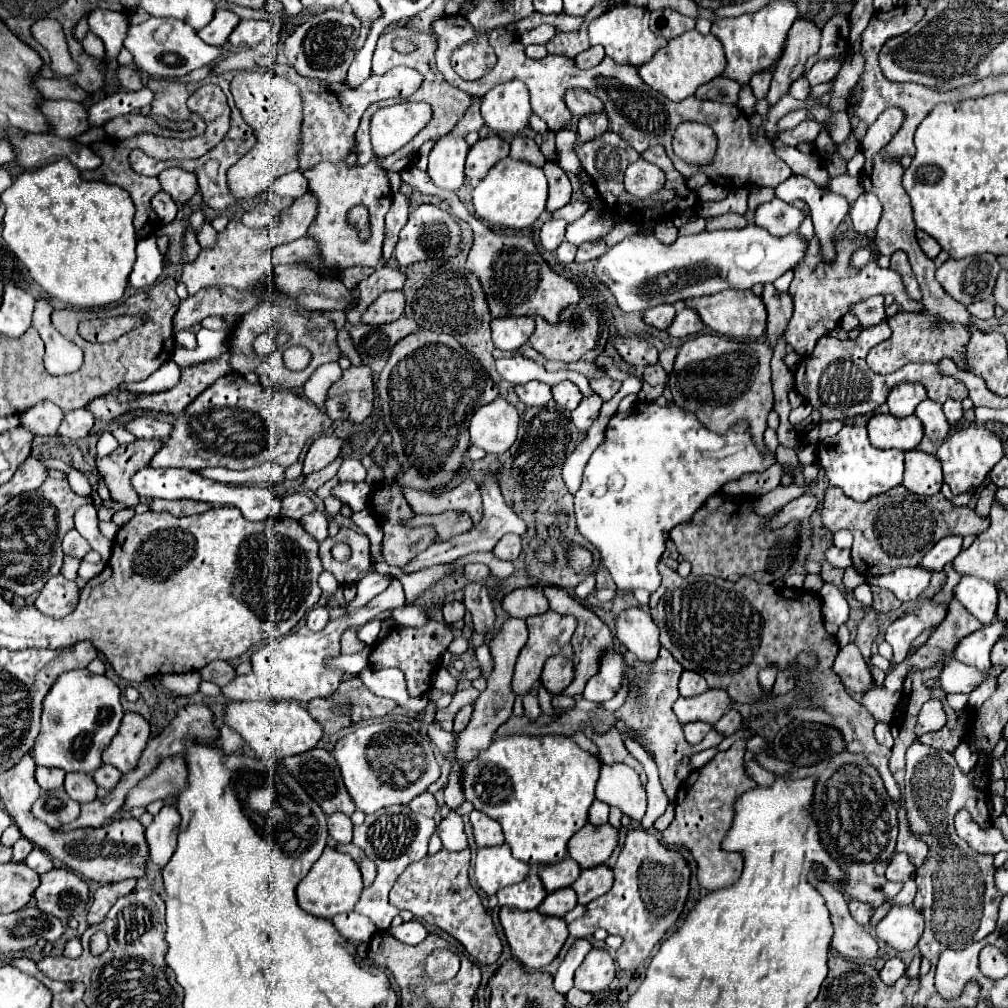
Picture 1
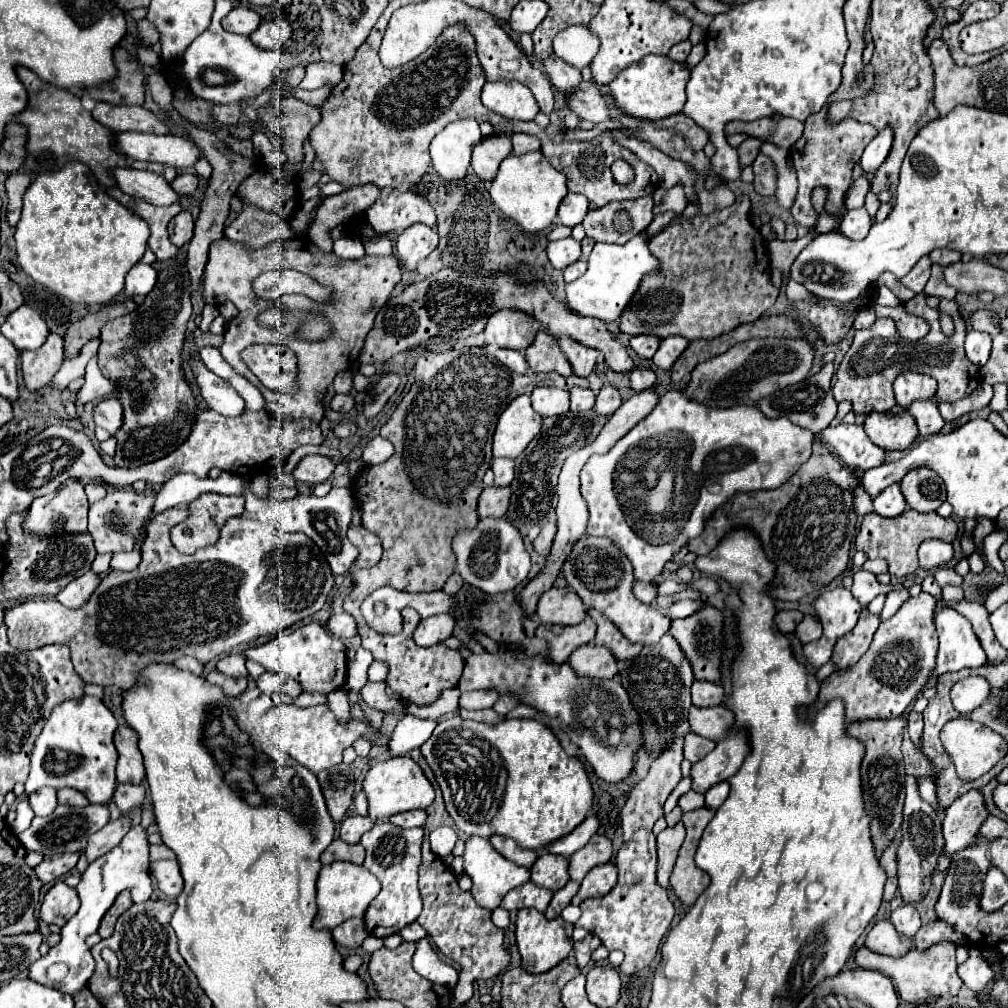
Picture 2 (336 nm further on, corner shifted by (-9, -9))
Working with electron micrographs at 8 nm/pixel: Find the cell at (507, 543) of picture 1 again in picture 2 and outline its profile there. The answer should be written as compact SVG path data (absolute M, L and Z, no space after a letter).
M549 520L547 522L547 528L541 528L539 536L535 538L535 552L539 552L541 556L547 556L551 552L551 546L553 546L553 538L555 538L555 532L557 532L557 520Z

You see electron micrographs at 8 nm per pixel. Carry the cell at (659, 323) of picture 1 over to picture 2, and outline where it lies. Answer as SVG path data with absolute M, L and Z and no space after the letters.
M641 334L641 336L633 336L631 338L631 348L641 356L641 358L651 358L655 352L657 352L657 348L659 348L659 338L657 336L645 336L645 334Z

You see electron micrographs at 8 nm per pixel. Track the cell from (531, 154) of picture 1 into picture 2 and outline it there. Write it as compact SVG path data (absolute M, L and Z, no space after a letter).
M515 132L515 134L513 134L513 152L515 152L515 154L533 152L533 150L539 150L539 148L541 148L539 138L529 136L529 134L523 134L523 132Z

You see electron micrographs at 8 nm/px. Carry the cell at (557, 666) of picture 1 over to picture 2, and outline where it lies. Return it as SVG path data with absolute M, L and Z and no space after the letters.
M593 642L577 648L569 656L569 664L575 668L579 676L591 678L613 678L617 674L617 658L605 646L597 646Z

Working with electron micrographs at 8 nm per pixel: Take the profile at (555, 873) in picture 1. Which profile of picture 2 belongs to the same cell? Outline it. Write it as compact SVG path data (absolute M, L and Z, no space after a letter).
M543 852L537 858L537 862L531 866L531 880L537 886L543 886L543 888L549 888L551 892L557 892L559 888L563 888L569 882L567 860L557 854Z

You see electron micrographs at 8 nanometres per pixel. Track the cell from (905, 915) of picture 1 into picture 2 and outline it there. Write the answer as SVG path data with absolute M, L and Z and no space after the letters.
M889 920L875 922L875 926L869 930L865 938L865 948L893 958L903 956L909 950L909 946L911 946L911 940L907 936L901 936Z

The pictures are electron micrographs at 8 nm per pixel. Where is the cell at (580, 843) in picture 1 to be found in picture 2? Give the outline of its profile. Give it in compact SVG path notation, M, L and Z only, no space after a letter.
M595 834L593 840L589 840L581 850L577 850L571 858L569 858L569 876L571 880L581 882L585 878L585 874L599 866L599 864L607 864L611 860L611 840L605 836Z

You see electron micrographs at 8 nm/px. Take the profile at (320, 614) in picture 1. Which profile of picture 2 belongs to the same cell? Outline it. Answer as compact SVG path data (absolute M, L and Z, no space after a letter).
M347 612L331 616L329 622L327 622L327 628L329 628L329 632L331 632L333 636L337 636L337 638L349 640L349 638L357 636L357 622L355 622L355 618L353 618L351 614L347 614Z

